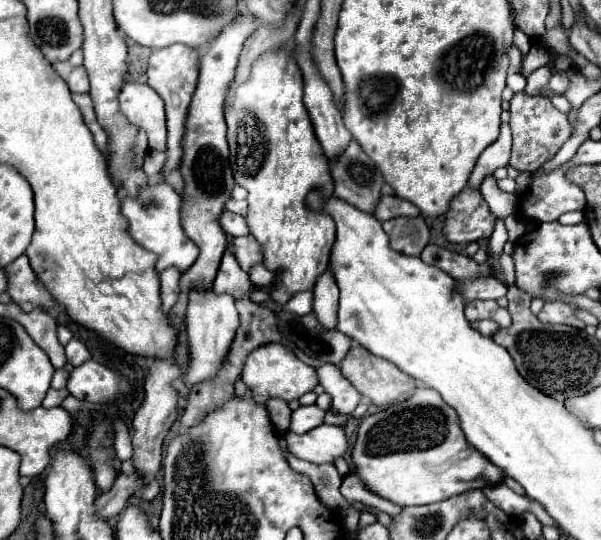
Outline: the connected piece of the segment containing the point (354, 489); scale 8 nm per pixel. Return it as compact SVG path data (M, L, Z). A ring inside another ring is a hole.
M347 475L347 477L343 477L341 495L343 495L349 503L357 503L357 501L361 501L361 503L367 503L367 505L371 505L371 507L375 507L375 509L379 509L379 511L389 513L389 515L395 515L395 513L399 515L399 513L401 513L401 507L397 507L397 505L393 505L391 501L381 499L381 497L373 495L371 491L367 491L355 475Z

